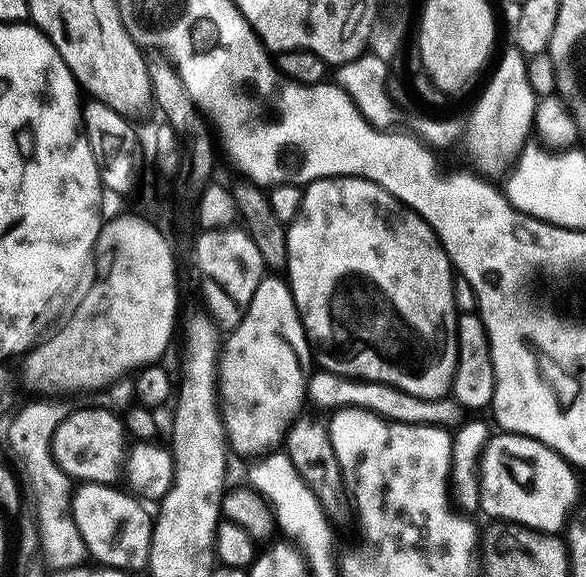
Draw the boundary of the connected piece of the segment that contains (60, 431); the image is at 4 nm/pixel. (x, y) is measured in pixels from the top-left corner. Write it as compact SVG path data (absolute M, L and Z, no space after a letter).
M77 410L69 412L55 428L53 458L59 468L73 480L116 483L122 477L127 457L125 423L109 410Z

